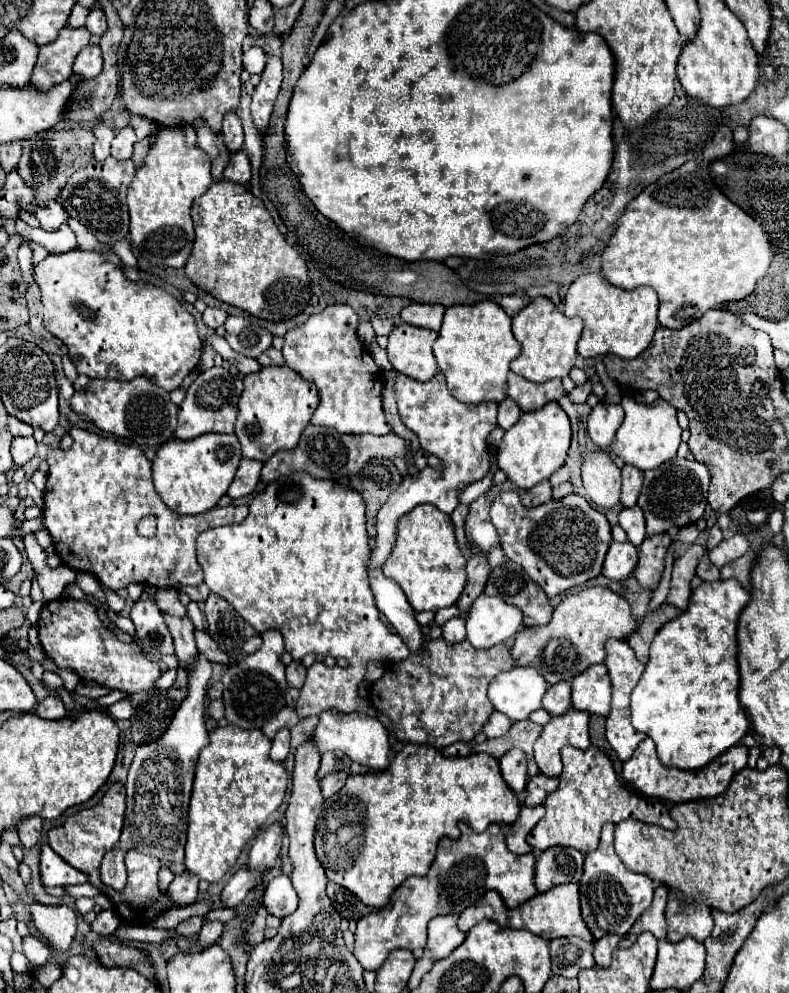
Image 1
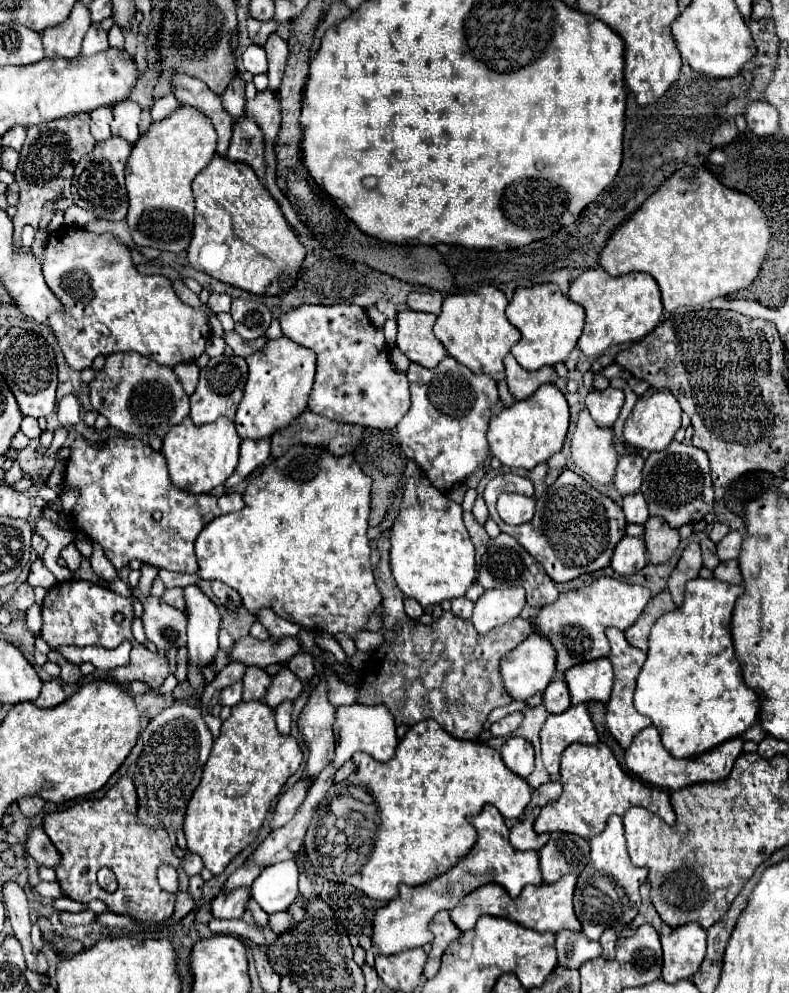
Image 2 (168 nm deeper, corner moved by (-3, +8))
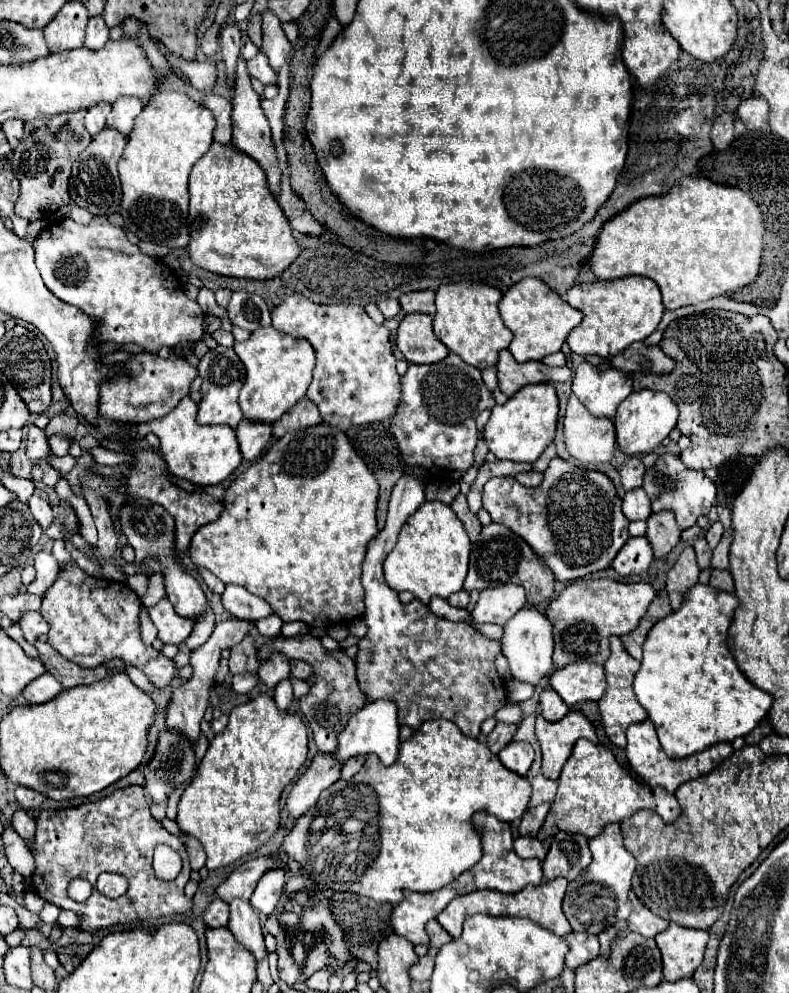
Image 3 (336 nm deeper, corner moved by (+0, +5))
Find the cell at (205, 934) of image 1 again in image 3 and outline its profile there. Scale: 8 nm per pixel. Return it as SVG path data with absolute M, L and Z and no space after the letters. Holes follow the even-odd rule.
M258 857L258 859L250 859L242 865L238 865L230 877L216 889L216 897L222 899L224 903L230 903L234 899L244 899L248 901L256 883L260 881L260 877L274 867L280 867L280 861L272 861L270 857Z

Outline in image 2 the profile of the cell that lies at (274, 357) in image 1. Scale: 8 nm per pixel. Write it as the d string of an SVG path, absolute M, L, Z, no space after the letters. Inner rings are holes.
M233 330L231 332L225 332L223 334L223 340L225 344L239 356L249 356L253 354L255 350L261 350L267 342L267 338L257 338L257 340L243 340L241 336L237 336Z

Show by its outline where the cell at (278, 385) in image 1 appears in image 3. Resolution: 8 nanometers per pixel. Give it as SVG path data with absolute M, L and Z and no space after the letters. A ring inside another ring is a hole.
M266 327L252 333L248 341L236 343L234 351L246 367L246 383L238 397L246 421L276 423L306 395L306 389L312 381L314 349L304 339L294 339L276 331L274 327Z

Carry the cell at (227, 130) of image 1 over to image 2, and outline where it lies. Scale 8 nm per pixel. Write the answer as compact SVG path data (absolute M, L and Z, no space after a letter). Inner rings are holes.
M235 74L235 78L229 82L229 86L225 88L225 92L221 94L223 98L223 108L233 116L239 118L245 114L245 82L241 80L239 74Z

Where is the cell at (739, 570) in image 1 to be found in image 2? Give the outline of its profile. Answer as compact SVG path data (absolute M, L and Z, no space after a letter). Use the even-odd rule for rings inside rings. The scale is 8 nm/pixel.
M729 560L729 562L721 562L715 570L713 570L715 578L727 584L741 584L741 572L739 572L739 564L737 560Z

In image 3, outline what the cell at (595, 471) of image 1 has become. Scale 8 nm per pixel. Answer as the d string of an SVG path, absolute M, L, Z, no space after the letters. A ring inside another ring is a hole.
M570 395L564 415L564 441L568 453L582 465L602 465L612 461L616 447L616 429L612 419L598 419Z

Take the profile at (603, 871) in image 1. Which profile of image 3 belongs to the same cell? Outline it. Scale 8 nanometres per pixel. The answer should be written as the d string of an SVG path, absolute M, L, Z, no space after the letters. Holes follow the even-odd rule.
M618 823L606 825L598 837L590 839L590 853L592 863L576 877L576 881L568 885L564 897L564 915L574 931L600 933L602 929L608 929L610 925L630 917L628 893L632 887L632 875L636 871L636 859L624 849Z

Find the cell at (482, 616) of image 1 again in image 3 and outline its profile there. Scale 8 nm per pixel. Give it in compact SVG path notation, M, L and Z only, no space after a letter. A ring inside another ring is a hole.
M502 585L486 589L470 613L476 623L508 623L526 605L524 589L520 585Z

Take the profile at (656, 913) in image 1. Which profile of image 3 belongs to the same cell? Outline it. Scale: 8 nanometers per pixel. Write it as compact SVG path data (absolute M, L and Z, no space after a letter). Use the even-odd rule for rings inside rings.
M630 893L630 899L632 899L632 915L628 919L630 931L636 931L644 937L656 937L658 933L662 933L668 927L668 923L656 917L654 913L650 913L650 909L646 909L634 893Z

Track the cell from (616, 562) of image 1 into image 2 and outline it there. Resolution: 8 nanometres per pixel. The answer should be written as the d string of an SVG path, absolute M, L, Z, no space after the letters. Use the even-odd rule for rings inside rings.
M623 536L613 552L611 568L617 574L635 574L641 568L645 568L645 564L647 564L647 550L643 538Z

